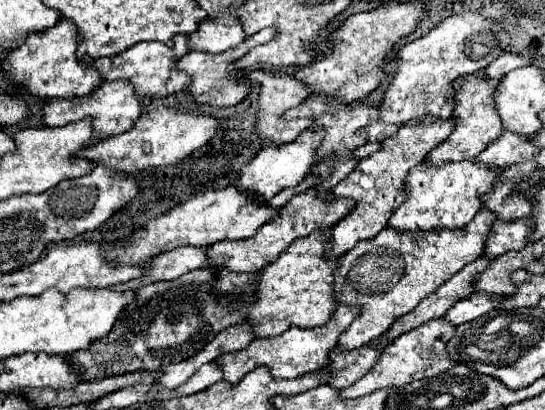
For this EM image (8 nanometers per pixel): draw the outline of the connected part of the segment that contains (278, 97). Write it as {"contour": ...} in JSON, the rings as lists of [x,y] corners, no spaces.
{"contour":[[[254,70],[246,74],[254,84],[260,86],[260,126],[258,126],[258,134],[268,142],[268,144],[286,144],[286,142],[294,142],[298,138],[298,134],[306,128],[310,128],[314,124],[314,118],[298,118],[298,120],[288,120],[286,118],[286,110],[302,104],[308,96],[310,96],[310,88],[306,88],[306,84],[302,84],[298,78],[294,78],[292,74],[286,72],[268,72],[268,70]]]}

